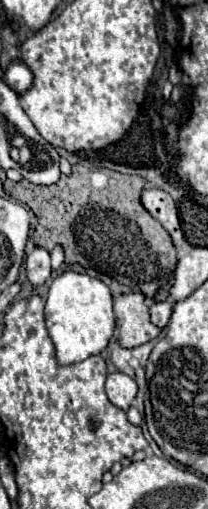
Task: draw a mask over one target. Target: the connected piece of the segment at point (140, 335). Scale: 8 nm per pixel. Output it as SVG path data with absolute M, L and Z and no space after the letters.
M135 290L115 298L115 314L119 320L119 344L123 348L141 346L159 336L159 328L149 320L149 308L145 306L145 296Z

